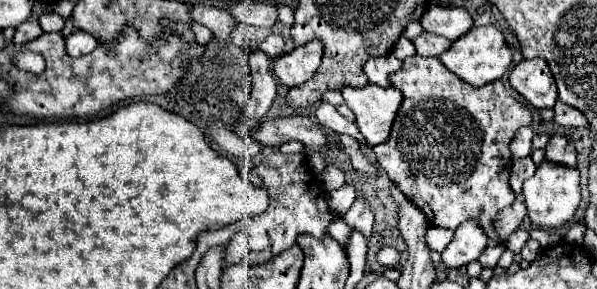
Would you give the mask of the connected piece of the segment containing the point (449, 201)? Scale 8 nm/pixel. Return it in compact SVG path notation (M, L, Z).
M412 55L404 59L402 67L390 75L392 87L402 91L402 105L398 115L392 123L390 139L372 147L378 157L380 167L388 173L388 177L396 183L396 187L422 209L432 225L440 225L446 229L456 229L464 219L478 217L480 225L484 225L486 235L492 243L500 243L494 237L492 219L500 209L514 203L514 191L510 189L510 151L508 143L512 141L514 133L522 125L532 123L530 109L516 101L502 81L488 83L484 87L472 87L470 83L462 81L454 73L450 73L444 65L438 63L436 57L420 57Z

